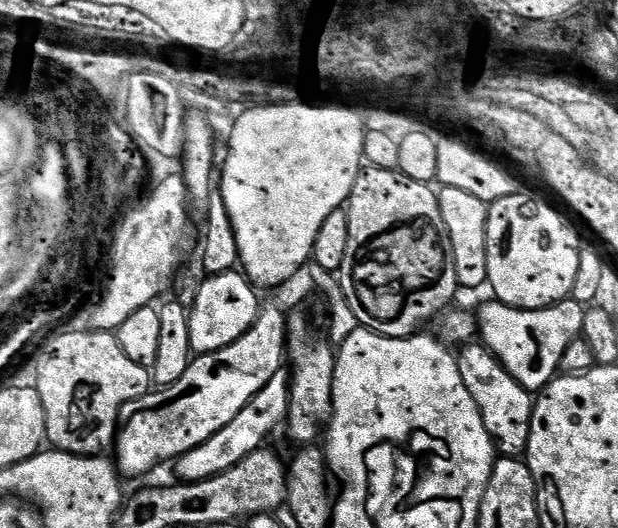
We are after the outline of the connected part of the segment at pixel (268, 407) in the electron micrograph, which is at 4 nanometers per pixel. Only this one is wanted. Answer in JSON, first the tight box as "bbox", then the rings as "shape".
{"bbox":[175,367,290,483],"shape":[[[282,367],[278,373],[271,375],[271,379],[264,385],[263,391],[256,393],[251,399],[251,403],[247,403],[247,407],[243,407],[243,411],[239,411],[239,415],[235,415],[235,419],[231,419],[231,423],[227,423],[227,427],[223,427],[223,431],[215,431],[215,435],[211,435],[211,439],[207,439],[199,447],[176,458],[175,466],[177,465],[177,473],[181,476],[178,478],[185,483],[211,479],[215,475],[243,463],[243,459],[247,459],[247,455],[262,448],[268,442],[265,440],[277,428],[280,430],[286,424],[290,380],[290,370]]]}

